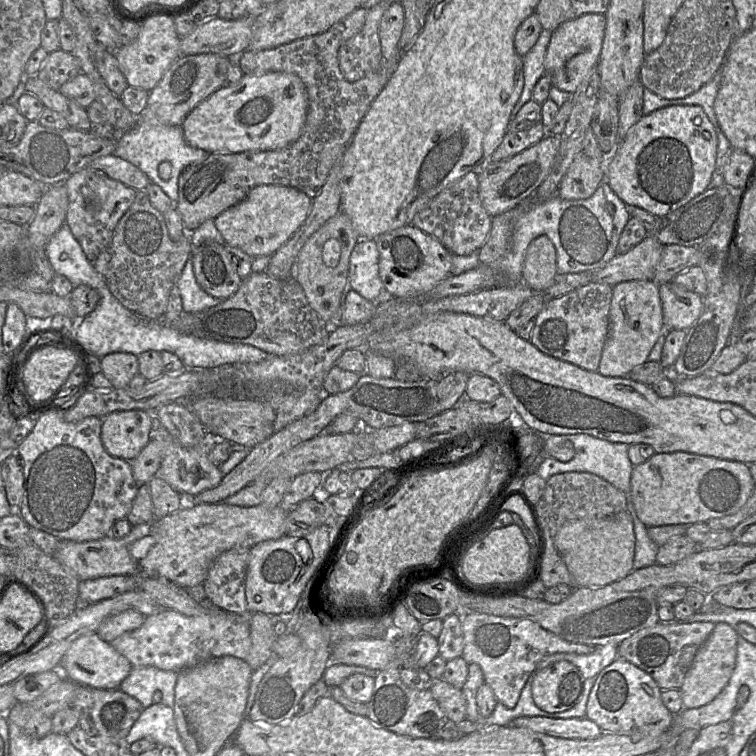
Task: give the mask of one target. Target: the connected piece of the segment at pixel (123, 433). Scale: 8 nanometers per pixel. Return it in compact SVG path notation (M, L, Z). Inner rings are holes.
M145 410L112 412L102 418L101 441L113 457L133 461L152 438L152 420Z

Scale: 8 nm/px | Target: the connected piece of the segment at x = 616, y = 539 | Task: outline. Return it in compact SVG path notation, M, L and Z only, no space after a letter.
M628 511L601 519L580 519L562 525L555 536L555 547L565 562L576 587L602 587L625 578L632 570L635 556L633 520Z

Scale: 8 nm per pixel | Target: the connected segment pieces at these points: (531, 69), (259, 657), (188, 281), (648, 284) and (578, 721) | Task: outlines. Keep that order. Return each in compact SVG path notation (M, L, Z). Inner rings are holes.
M542 28L542 31L539 35L539 38L535 44L535 46L523 57L523 76L524 76L524 87L521 93L521 96L515 105L511 114L515 114L513 120L515 119L516 115L520 111L523 103L527 100L532 100L532 92L538 81L545 76L545 67L544 67L544 59L546 55L546 51L548 49L550 39L552 33L551 31L545 30Z
M257 612L249 614L251 647L245 662L253 670L264 664L272 653L272 644L276 636L271 616Z
M192 257L186 261L176 287L180 292L183 310L186 313L203 311L223 301L207 294L197 283Z
M625 281L613 287L609 312L609 328L598 367L598 373L606 377L627 377L636 367L648 361L663 328L663 312L659 295L659 285L654 281Z
M522 716L514 719L512 725L564 739L595 739L603 733L600 727L587 717L549 719L539 716Z

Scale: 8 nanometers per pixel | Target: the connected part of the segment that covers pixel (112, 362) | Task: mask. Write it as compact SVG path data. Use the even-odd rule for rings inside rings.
M115 352L101 358L102 373L116 389L127 388L133 377L139 373L138 356Z

